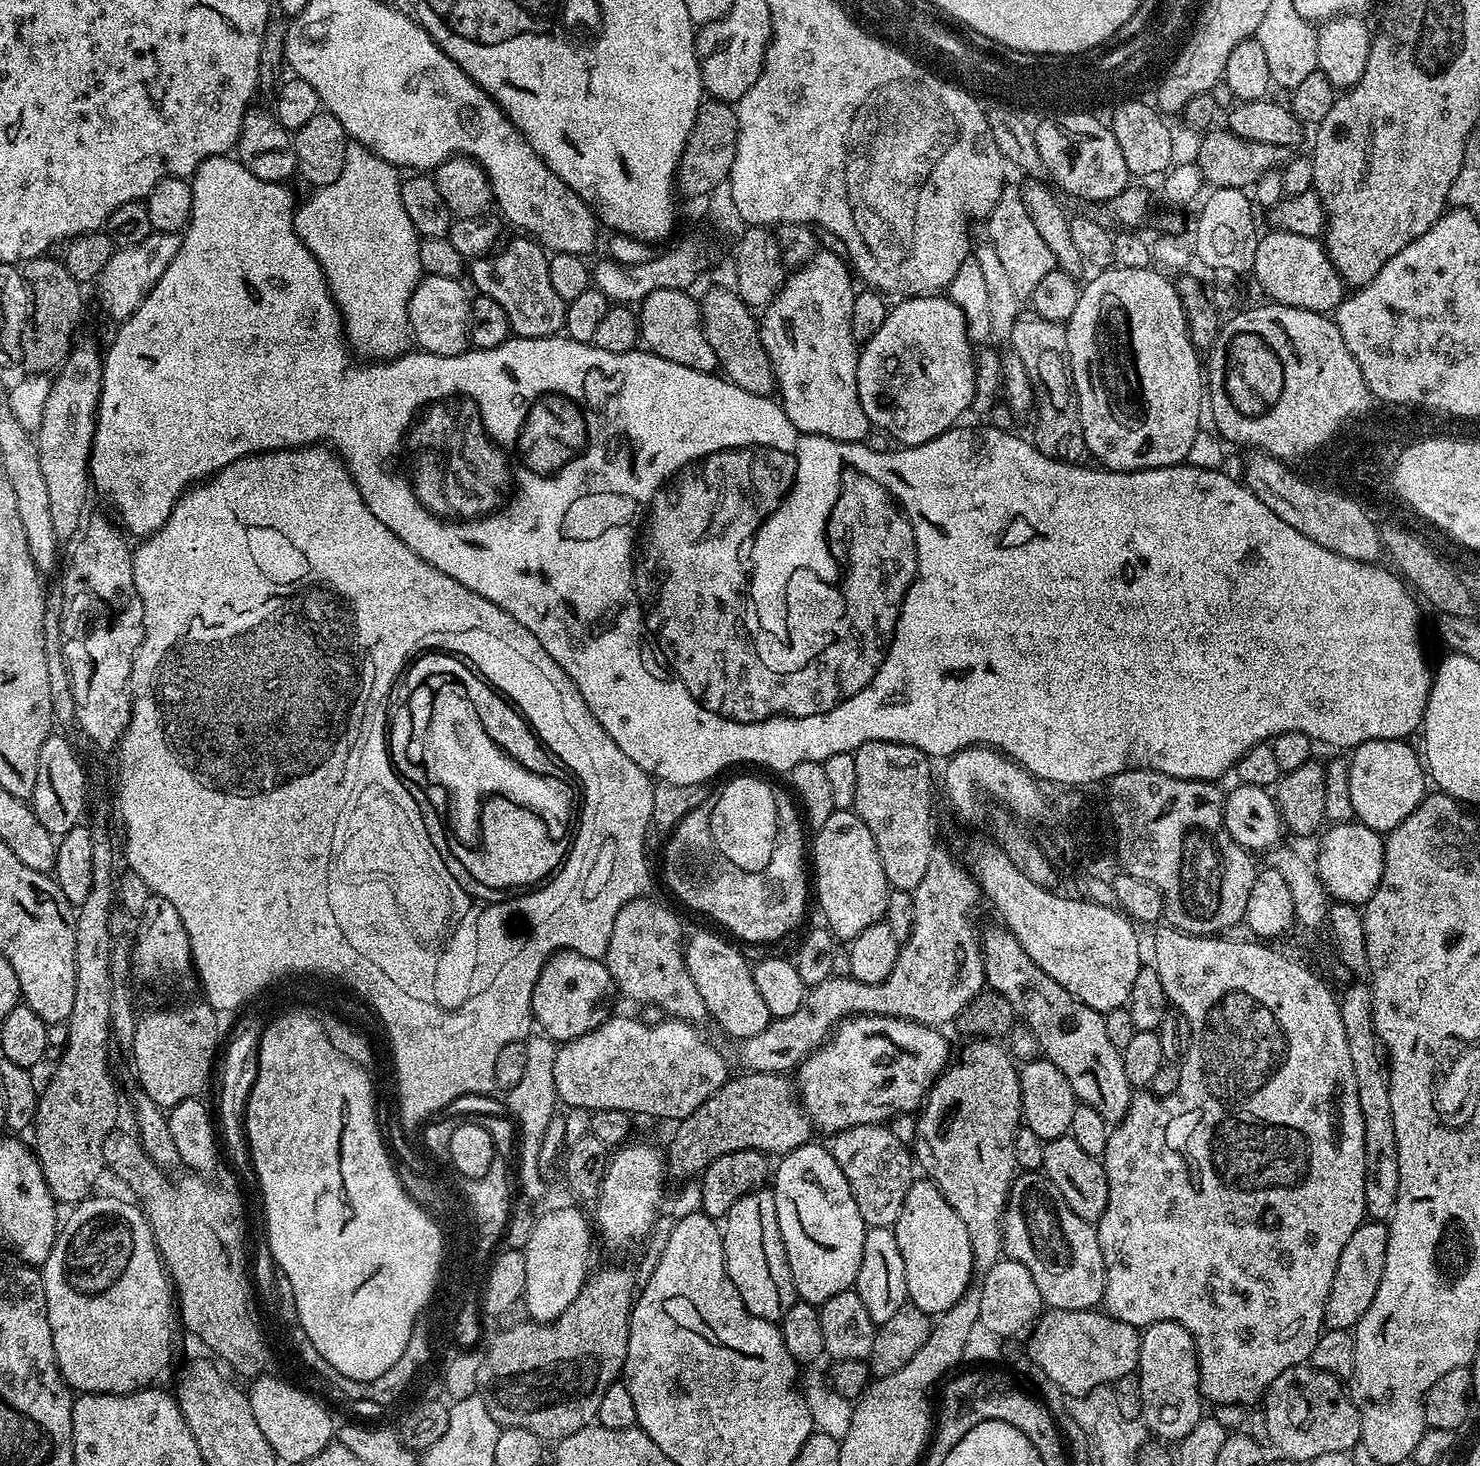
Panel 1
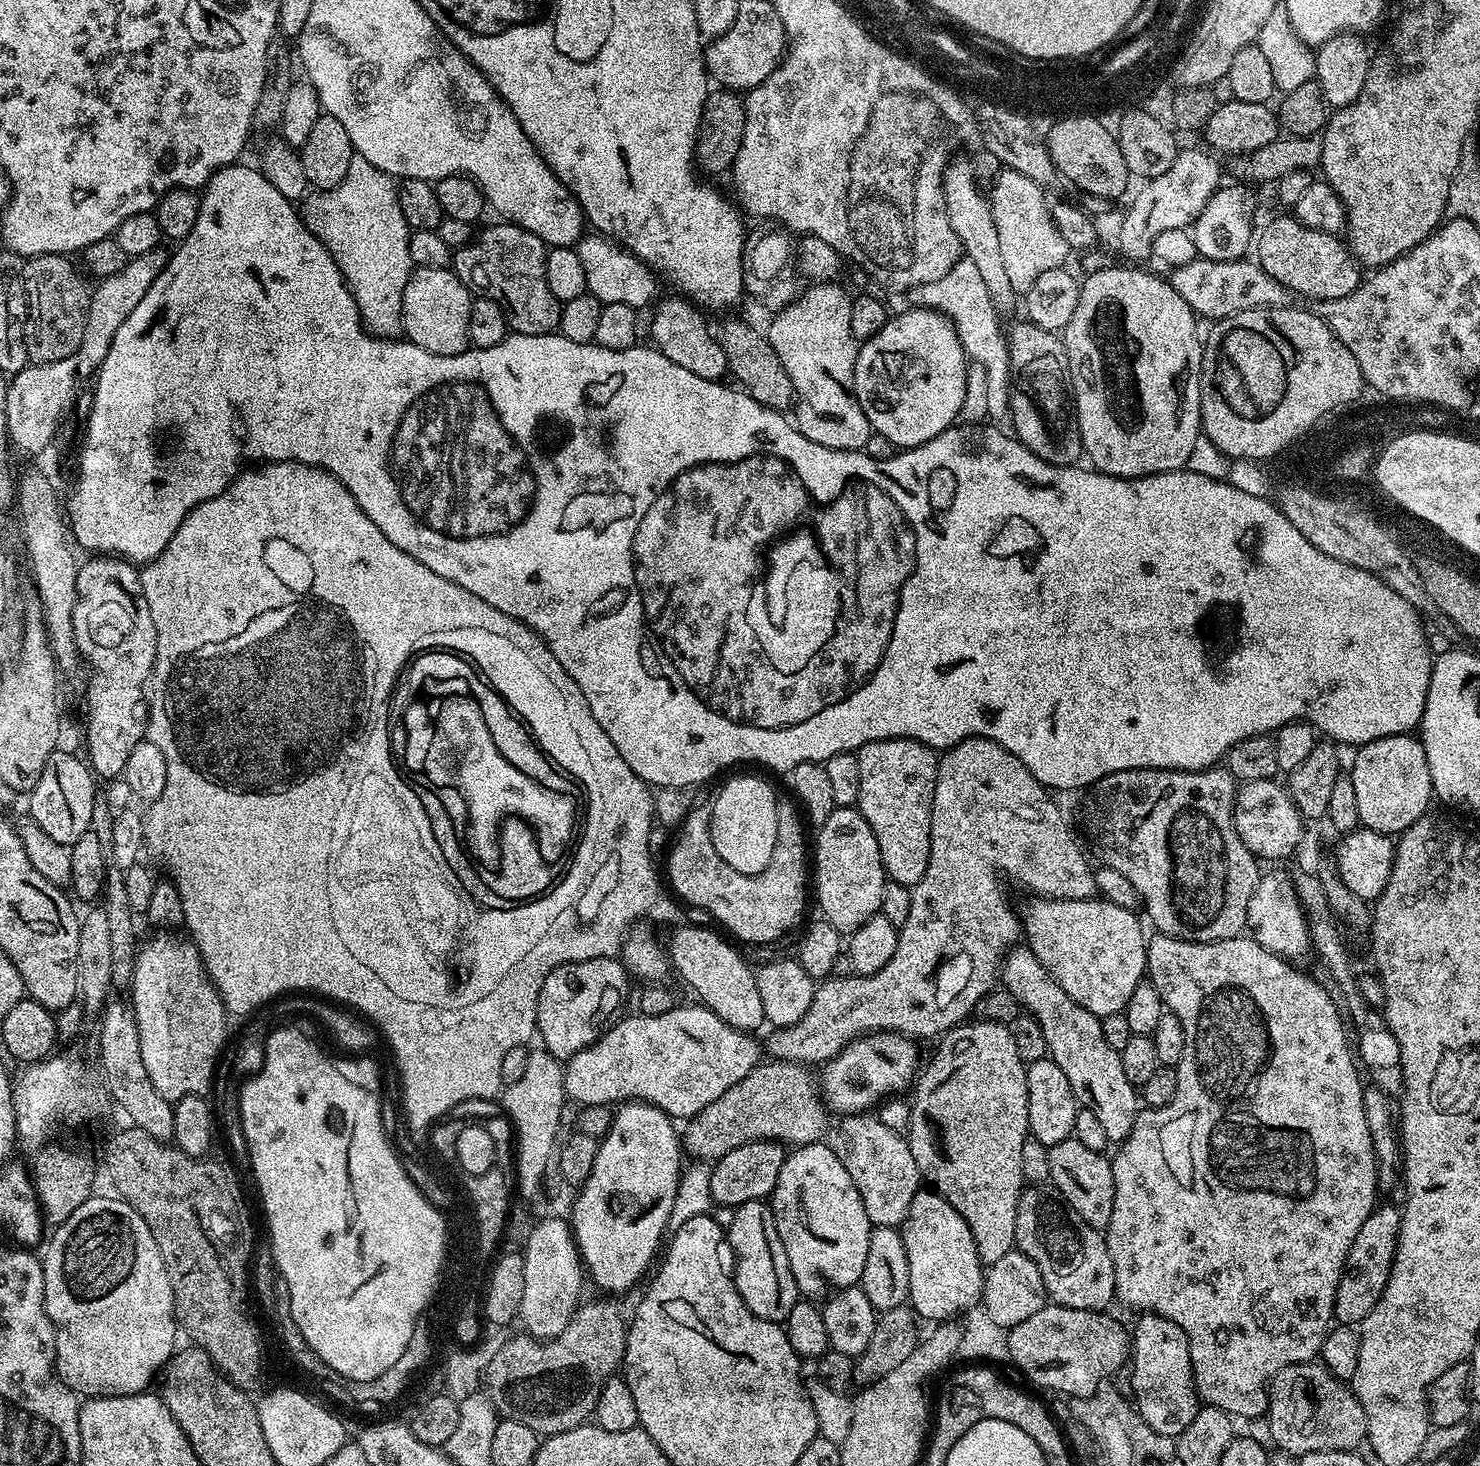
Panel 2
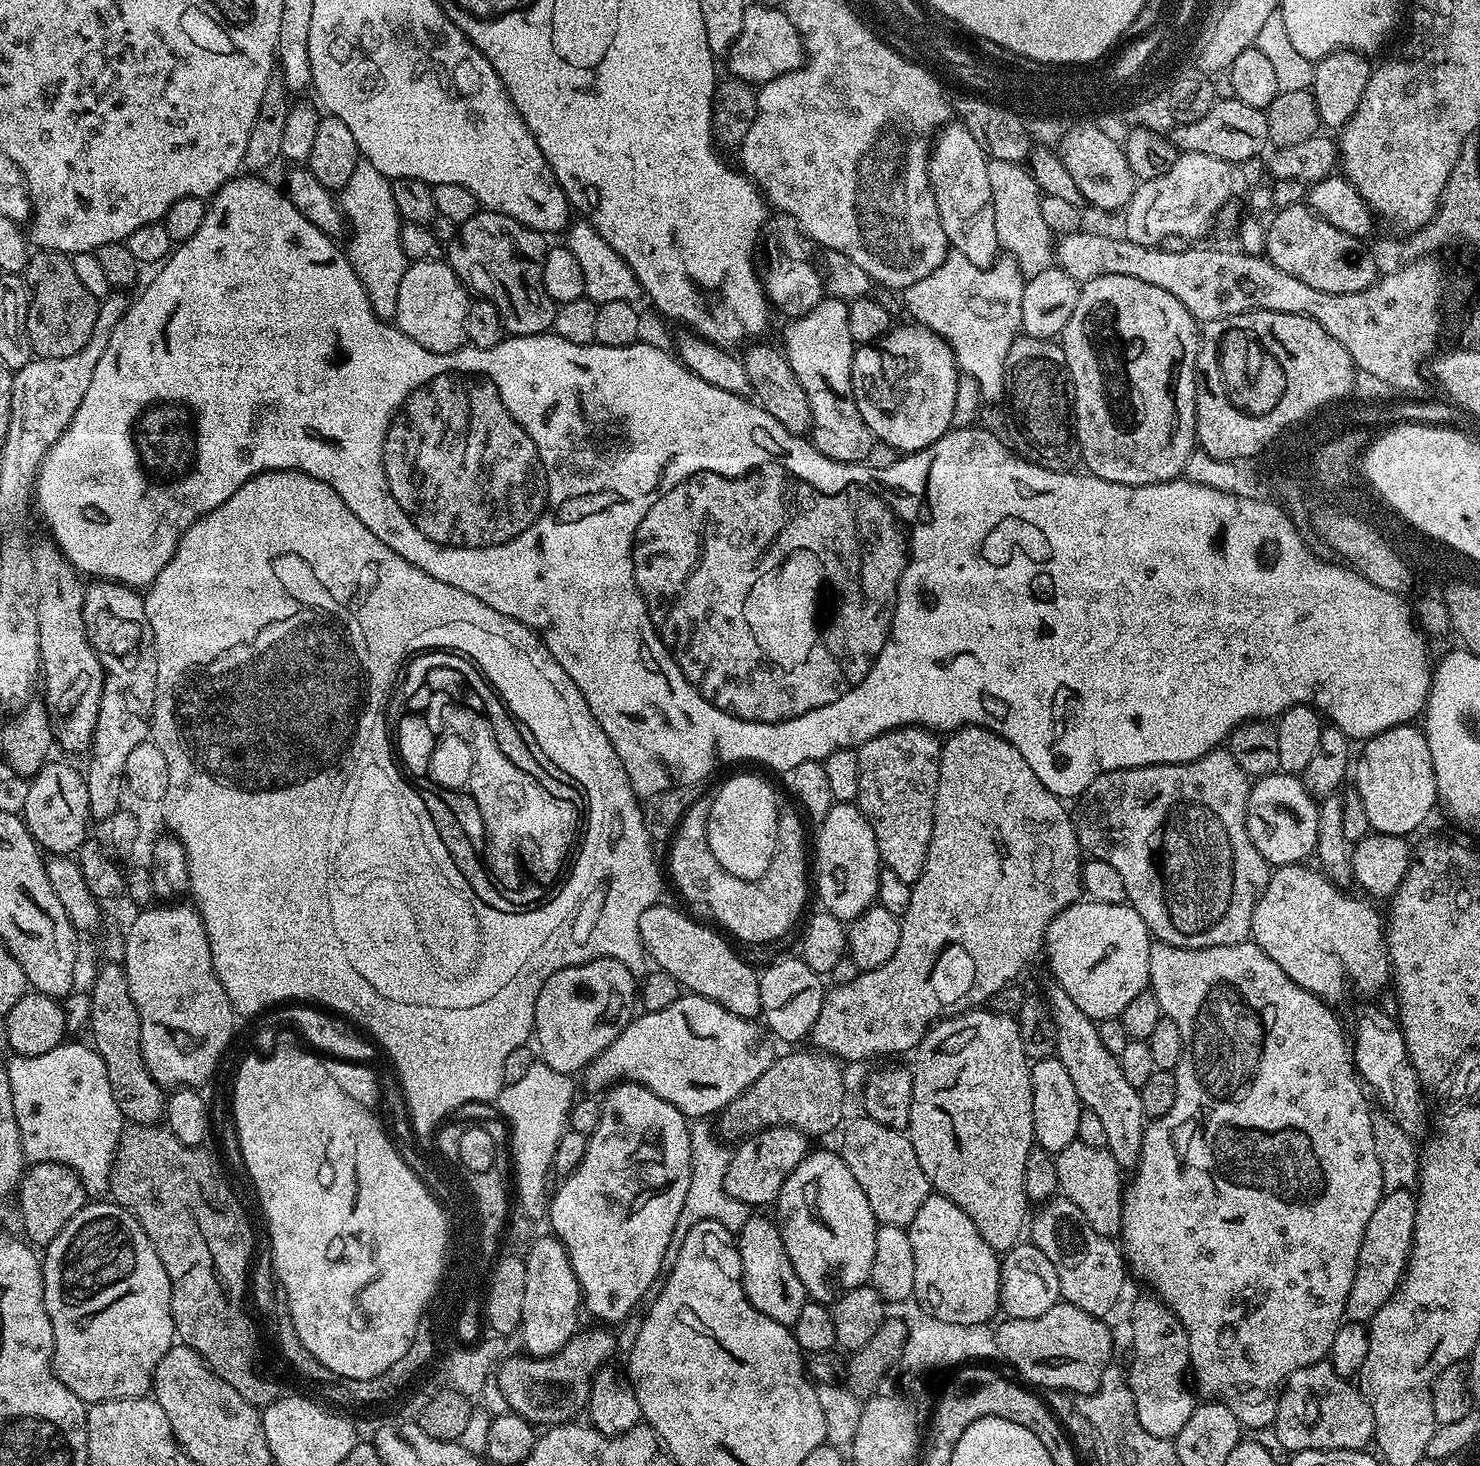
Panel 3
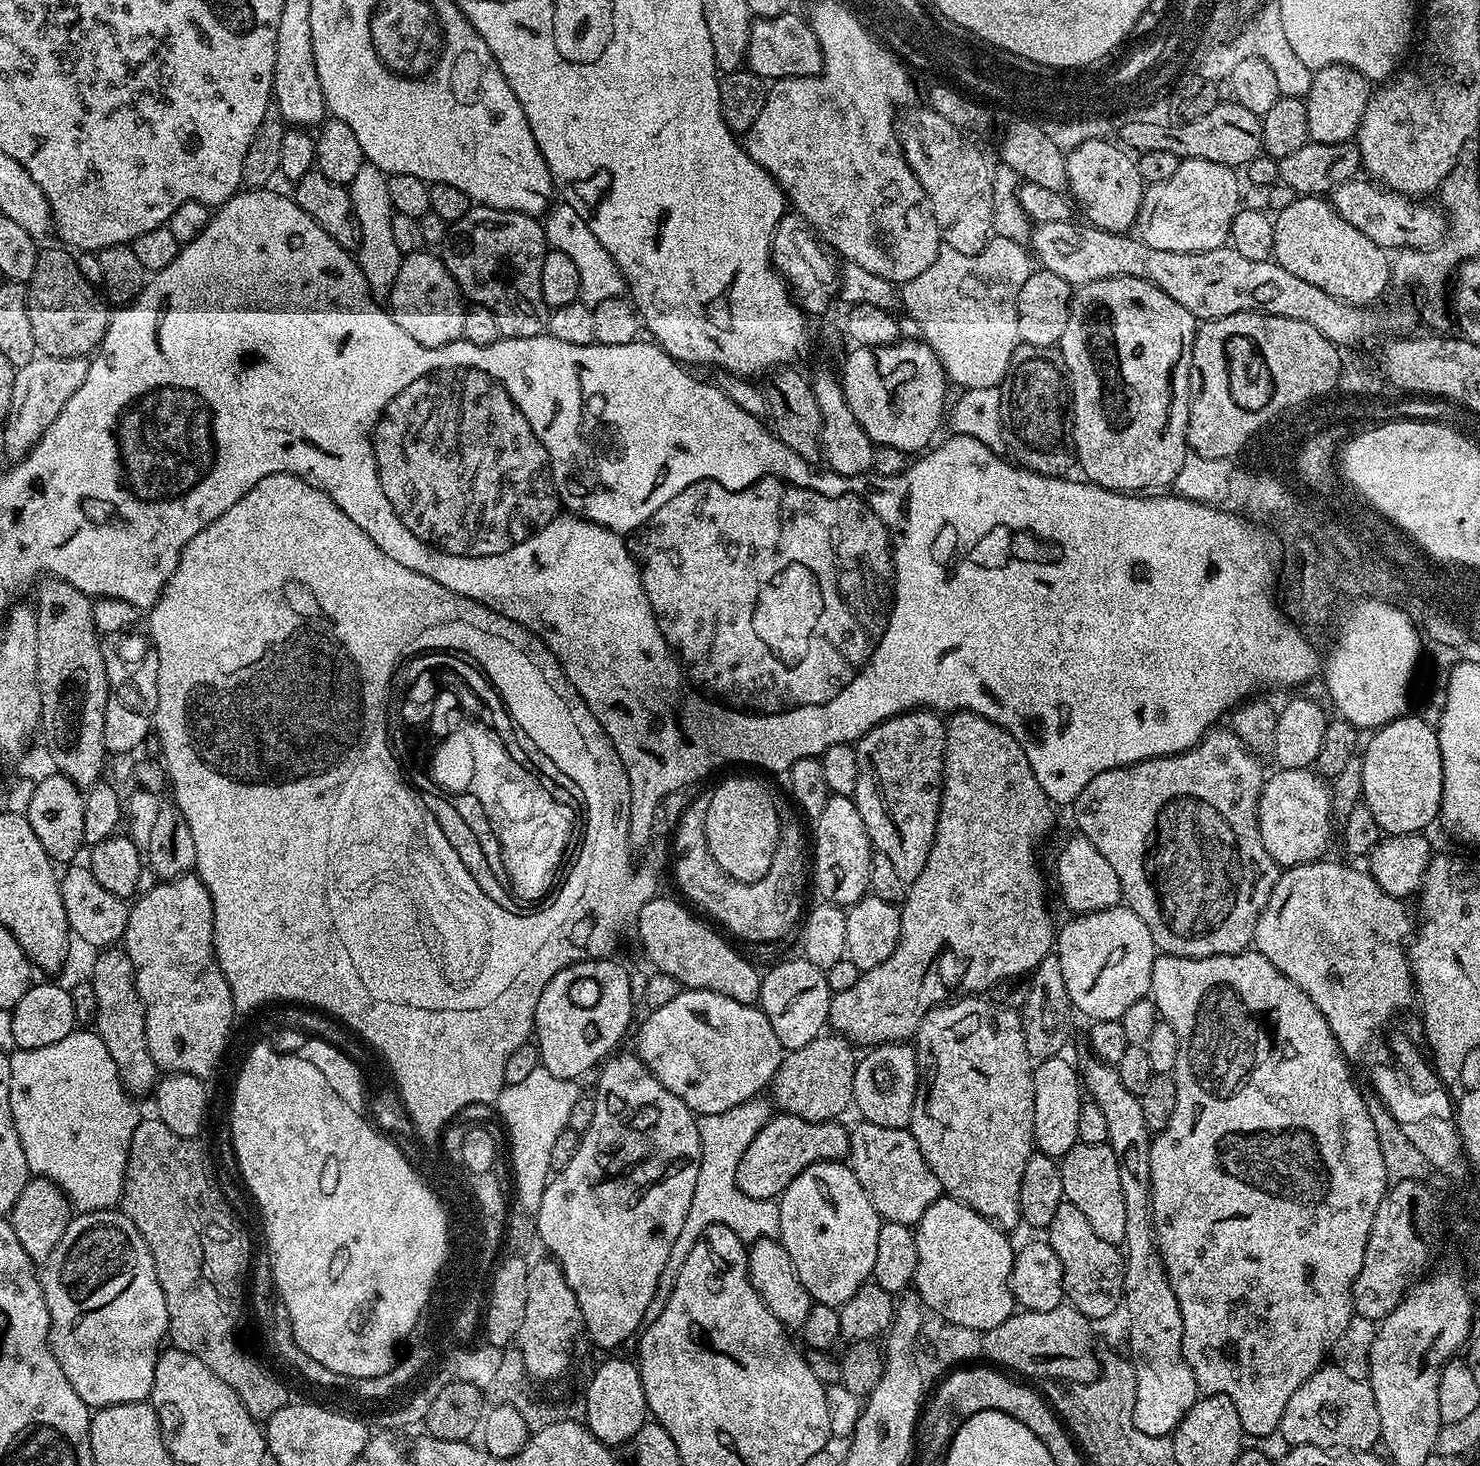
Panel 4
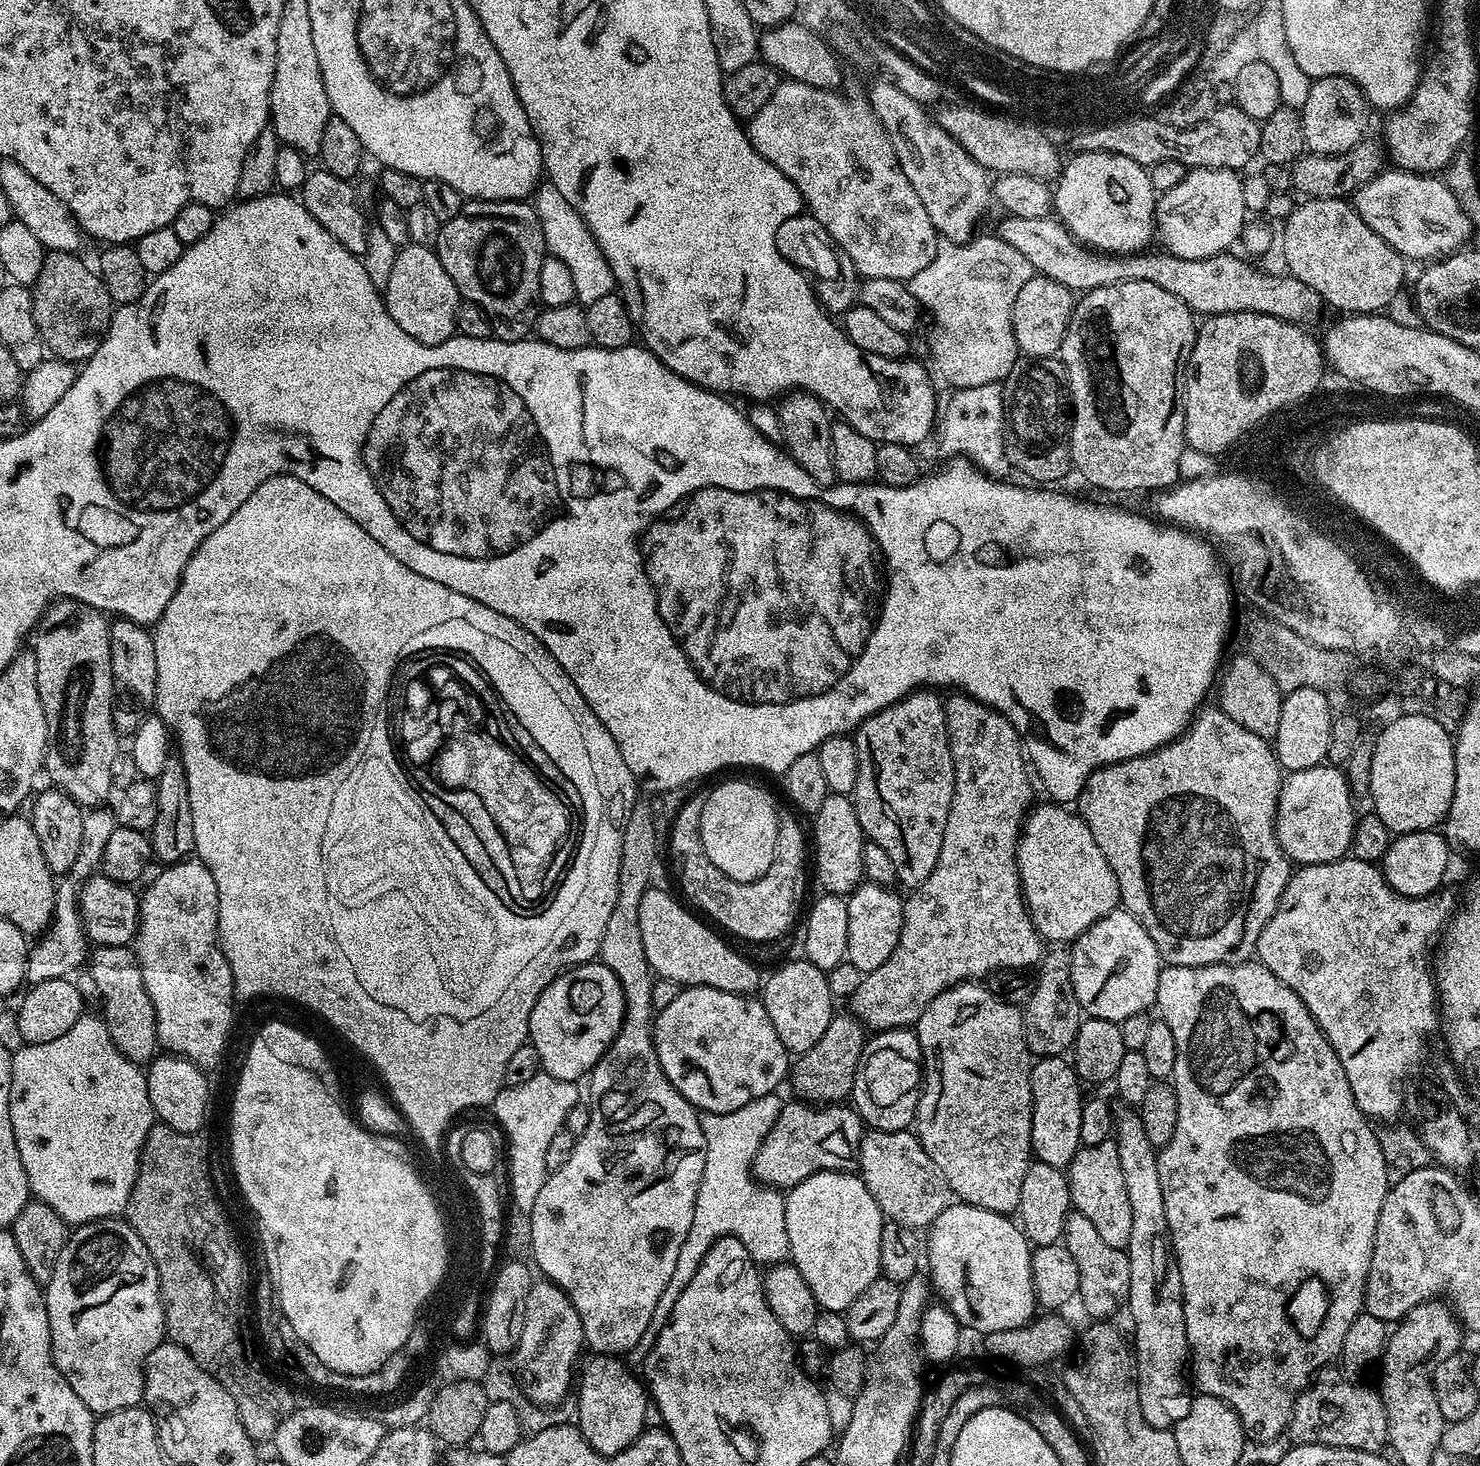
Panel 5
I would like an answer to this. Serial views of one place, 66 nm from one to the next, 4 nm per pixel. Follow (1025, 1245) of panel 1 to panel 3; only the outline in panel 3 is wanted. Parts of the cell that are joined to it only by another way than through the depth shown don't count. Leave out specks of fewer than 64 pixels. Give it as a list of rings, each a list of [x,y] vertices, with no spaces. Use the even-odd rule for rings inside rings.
[[[1053,1198],[1043,1201],[1037,1208],[1040,1209],[1037,1212],[1035,1209],[1030,1220],[1030,1242],[1054,1264],[1061,1297],[1086,1310],[1086,1314],[1107,1317],[1107,1312],[1119,1302],[1120,1291],[1124,1288],[1126,1261],[1121,1249],[1109,1237],[1095,1232],[1074,1202]]]

